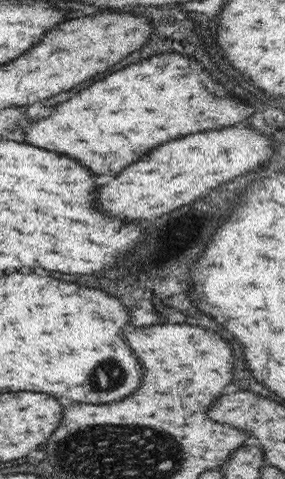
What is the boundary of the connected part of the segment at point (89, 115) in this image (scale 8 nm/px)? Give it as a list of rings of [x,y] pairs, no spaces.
[[[159,54],[159,56],[151,56],[149,60],[125,66],[105,76],[103,80],[97,80],[89,88],[71,96],[67,102],[61,102],[59,108],[47,118],[31,120],[23,128],[23,134],[27,138],[27,144],[45,148],[57,154],[65,154],[77,160],[79,164],[85,164],[93,174],[117,174],[127,164],[143,156],[143,146],[147,154],[151,148],[167,140],[175,140],[179,136],[187,136],[201,130],[231,126],[239,120],[249,118],[251,114],[253,114],[253,106],[233,98],[227,92],[227,88],[221,86],[195,60],[189,60],[187,56],[181,56],[181,54]]]

